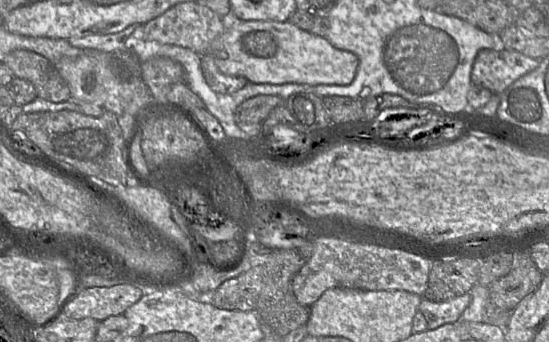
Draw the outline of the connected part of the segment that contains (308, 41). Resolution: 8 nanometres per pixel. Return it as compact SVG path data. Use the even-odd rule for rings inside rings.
M224 19L225 29L210 45L208 52L213 56L218 69L225 75L242 76L248 82L256 84L274 84L280 85L285 83L297 83L301 85L315 87L317 85L349 85L355 78L359 66L358 57L349 51L335 48L326 38L317 36L311 32L305 31L292 24L290 21L276 22L276 21L243 21L240 19Z

